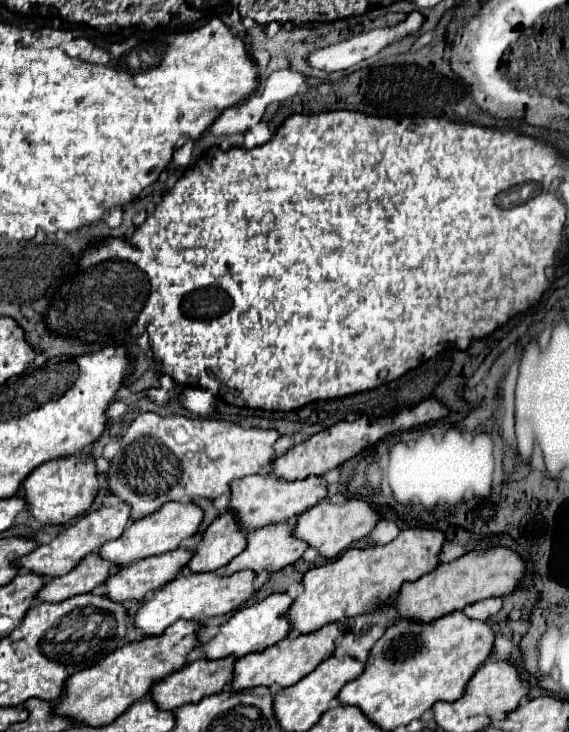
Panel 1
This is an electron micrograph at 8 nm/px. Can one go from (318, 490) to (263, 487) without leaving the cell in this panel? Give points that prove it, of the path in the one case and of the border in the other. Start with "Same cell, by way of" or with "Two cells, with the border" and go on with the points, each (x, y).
Same cell, by way of (287, 492)

